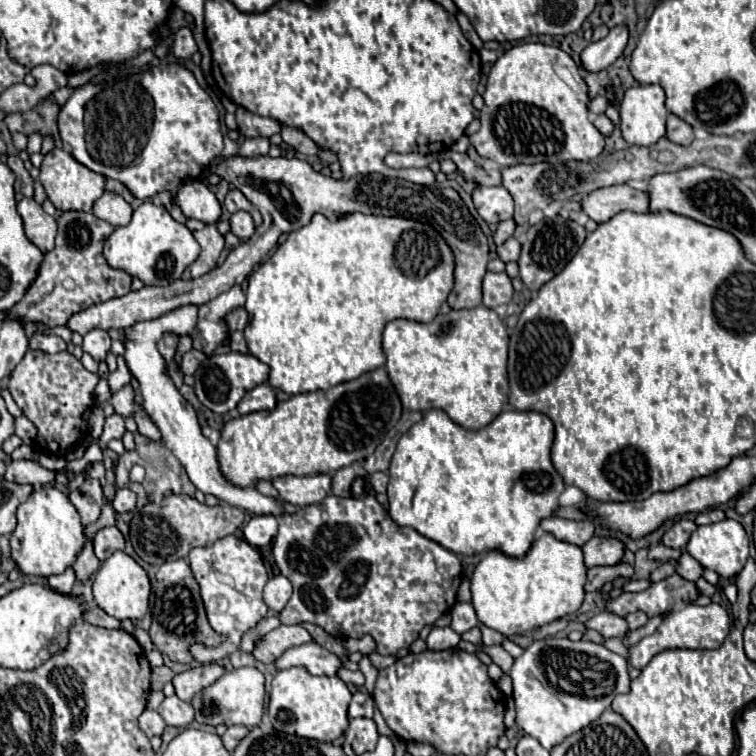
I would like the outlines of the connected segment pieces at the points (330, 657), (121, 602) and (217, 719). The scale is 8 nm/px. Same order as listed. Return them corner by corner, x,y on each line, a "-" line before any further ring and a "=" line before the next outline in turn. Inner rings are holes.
304,643
298,647
286,649
276,661
276,669
288,669
288,667
304,667
312,675
336,675
342,667
342,661
338,655
326,651
318,643
=
116,551
110,555
98,569
94,577
94,601
102,607
108,615
122,619
140,619
148,611
150,599
150,579
146,571
124,551
=
240,667
226,671
210,687
204,687
192,697
194,721
204,725
246,725
256,727
262,721
264,713
264,675
256,667

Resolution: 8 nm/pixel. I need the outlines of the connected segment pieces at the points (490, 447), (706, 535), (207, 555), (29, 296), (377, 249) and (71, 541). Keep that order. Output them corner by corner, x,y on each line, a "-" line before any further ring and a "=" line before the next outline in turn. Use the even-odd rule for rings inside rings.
430,409
424,413
422,421
414,423
398,441
396,453
392,455
390,461
390,483
388,483
388,511
390,517
398,523
398,525
406,525
416,529
418,533
422,533
424,537
440,543
442,547
446,547
452,553
458,555
478,555
478,553
486,553
490,551
490,547
498,547
500,551
506,551
506,555
524,555
530,549
530,543
534,541
534,533
542,521
542,517
548,517
556,505
558,505
558,495
564,491
564,481
560,477
560,473
554,469
552,461
550,461
550,449
552,449
552,441
554,441
554,423
550,421
550,417
536,413
536,411
502,411
490,425
486,425
484,429
478,431
470,431
460,427
458,423
454,423
442,409
=
724,519
720,523
710,523
710,525
698,527
694,531
694,535
690,537
686,549
702,567
716,571
724,579
730,579
730,577
738,575
738,571
742,571
742,567
748,559
748,547
750,547
750,541
748,541
744,527
734,519
=
234,535
222,537
216,543
212,543
210,547
192,549
188,555
188,563
200,585
202,601
204,601
206,615
208,615
212,629
226,637
226,641
216,649
214,647
208,649
208,647
196,643
194,647
190,647
190,653
200,663
220,661
222,657
228,657
230,653
234,653
240,645
242,635
248,629
256,627
256,623
266,615
268,607
262,599
262,589
268,581
268,573
266,573
266,567
264,567
264,561
262,561
258,549
=
66,211
58,217
58,235
56,247
44,255
38,277
24,295
8,313
10,319
20,319
22,323
46,323
50,327
64,325
66,319
90,305
104,303
114,297
122,297
130,291
132,277
126,271
116,271
108,267
102,245
104,239
112,233
112,225
96,219
92,213
84,211
=
318,213
306,227
292,231
288,235
288,239
258,267
258,271
254,271
248,277
246,305
244,305
244,309
248,311
248,323
244,329
244,337
246,337
250,353
270,367
270,377
268,377
270,387
282,389
288,395
308,393
308,391
316,391
316,389
330,389
338,383
356,379
366,371
374,371
374,369
382,367
386,363
386,357
382,351
384,325
398,317
420,321
420,323
430,323
438,315
438,309
446,301
452,287
454,287
454,257
450,255
448,243
432,227
412,221
412,219
404,219
404,217
376,217
376,215
352,213
340,221
330,221
=
50,485
34,489
28,501
18,507
18,527
10,535
10,549
12,559
22,575
50,577
64,573
74,565
84,543
86,535
78,519
78,511
60,489
54,489

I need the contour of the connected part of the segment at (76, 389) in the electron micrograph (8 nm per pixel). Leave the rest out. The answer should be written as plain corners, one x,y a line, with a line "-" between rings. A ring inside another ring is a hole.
28,351
8,377
8,391
22,413
38,427
42,447
52,455
66,455
70,447
88,435
88,419
94,405
94,389
100,377
82,367
68,351
56,355
44,351

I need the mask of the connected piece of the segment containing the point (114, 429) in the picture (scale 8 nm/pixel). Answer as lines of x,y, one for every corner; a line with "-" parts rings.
114,413
112,417
106,417
106,423
104,423
104,433
100,437
100,443
106,445
110,439
122,439
124,435
124,417

